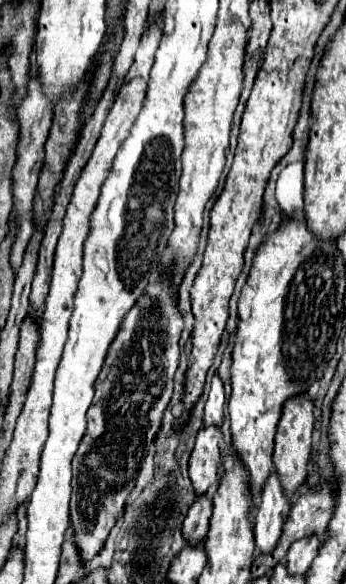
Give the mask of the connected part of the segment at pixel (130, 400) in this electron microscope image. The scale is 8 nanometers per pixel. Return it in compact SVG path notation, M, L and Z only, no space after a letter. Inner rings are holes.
M165 279L149 283L143 297L121 323L119 335L97 377L95 397L87 411L87 431L73 457L71 521L83 561L91 561L109 537L117 513L135 487L147 445L161 427L163 411L173 393L181 331L183 319L177 311L173 285Z

